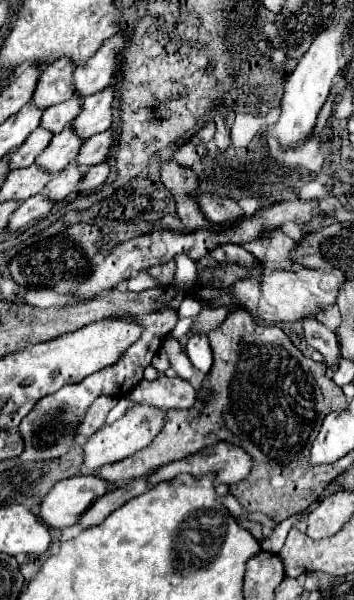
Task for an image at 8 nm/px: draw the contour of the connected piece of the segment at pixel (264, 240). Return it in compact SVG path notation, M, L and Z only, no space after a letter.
M266 230L256 238L254 242L242 244L250 254L254 254L258 260L262 260L266 270L280 270L280 268L292 268L290 260L286 260L286 252L294 248L294 240L282 234L280 230Z

